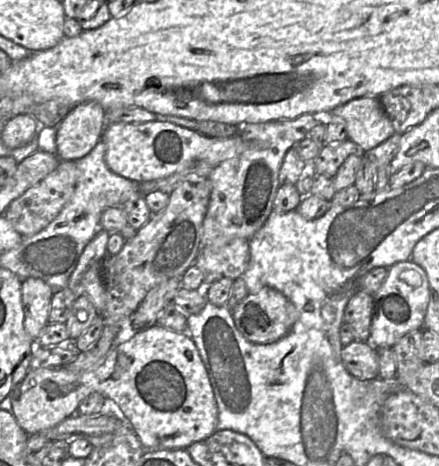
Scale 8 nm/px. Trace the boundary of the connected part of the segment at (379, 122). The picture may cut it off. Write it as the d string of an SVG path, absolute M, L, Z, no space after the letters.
M364 96L350 100L336 107L329 114L322 115L321 120L326 120L326 116L330 115L342 118L345 121L347 138L359 145L364 152L377 147L395 133L392 123L377 97Z

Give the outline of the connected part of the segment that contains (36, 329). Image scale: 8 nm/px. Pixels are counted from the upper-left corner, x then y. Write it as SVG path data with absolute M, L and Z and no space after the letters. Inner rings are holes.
M28 277L22 280L24 325L34 342L49 323L50 304L54 292L55 289L42 279Z

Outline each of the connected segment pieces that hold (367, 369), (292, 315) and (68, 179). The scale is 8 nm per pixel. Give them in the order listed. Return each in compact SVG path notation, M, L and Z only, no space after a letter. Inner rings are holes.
M353 341L342 348L342 362L346 370L359 380L379 377L376 347L369 342Z
M265 286L257 293L248 293L233 309L234 323L243 336L258 344L269 344L284 337L298 319L295 305L280 291Z
M60 160L53 172L12 201L4 215L23 237L37 234L46 228L65 207L73 195L77 181L76 160Z

